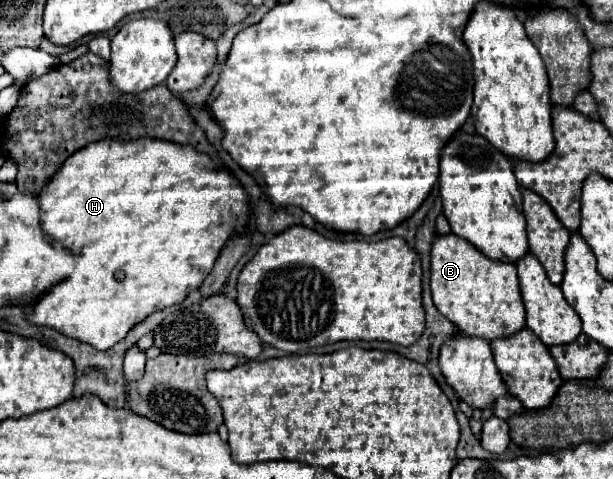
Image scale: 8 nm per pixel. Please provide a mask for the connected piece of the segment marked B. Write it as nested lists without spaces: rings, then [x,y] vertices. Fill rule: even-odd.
[[[436,236],[430,250],[430,288],[440,314],[454,322],[462,334],[494,340],[524,328],[524,304],[520,300],[516,266],[484,256],[460,236]]]

